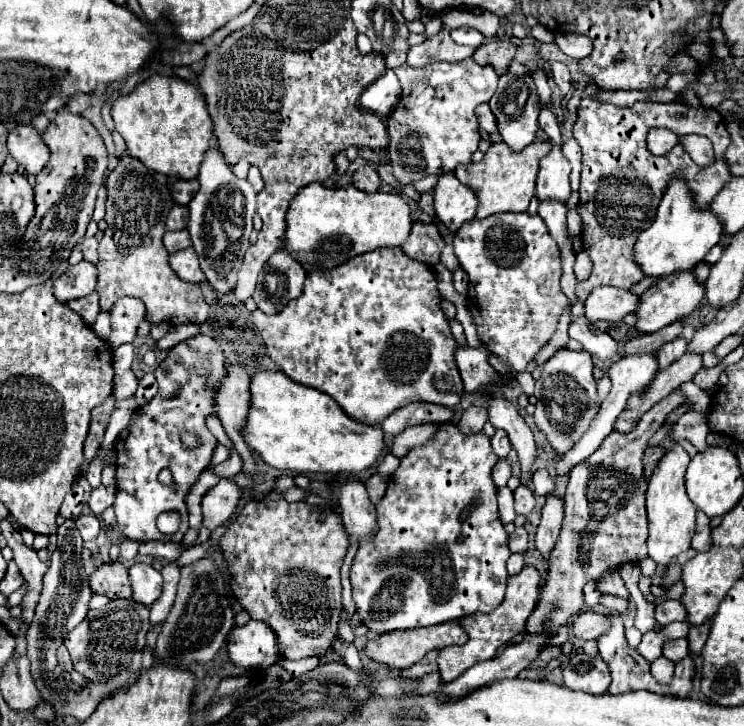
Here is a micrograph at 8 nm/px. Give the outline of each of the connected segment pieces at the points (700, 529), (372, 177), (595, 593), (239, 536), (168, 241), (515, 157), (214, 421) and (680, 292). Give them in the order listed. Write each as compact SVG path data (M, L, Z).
M699 512L697 514L697 526L695 526L695 536L691 540L691 548L697 552L705 552L711 548L711 528L709 528L709 518Z
M365 164L353 172L353 186L363 192L377 192L379 184L381 184L379 174L371 164Z
M587 584L587 588L583 588L583 592L585 592L585 604L591 606L591 608L599 608L601 592L597 590L597 586L595 584Z
M273 490L263 502L249 502L217 540L217 548L229 562L231 590L253 620L261 620L277 634L279 656L299 660L305 656L323 656L335 636L341 612L341 578L339 570L347 552L347 532L341 516L333 510L309 506L305 502L285 502Z
M177 230L177 232L167 232L163 236L163 246L167 246L167 252L179 252L183 248L191 246L191 238L187 234L187 230Z
M495 142L489 146L489 150L485 152L481 162L471 162L471 164L463 164L455 170L457 180L461 180L461 184L467 184L479 204L477 204L477 218L483 220L487 216L493 214L501 214L501 212L525 212L531 198L535 196L535 180L537 180L537 172L539 172L539 160L543 156L547 156L549 152L549 142L533 142L529 144L523 152L513 152L511 148L507 148L507 144L503 142Z
M209 415L206 419L206 424L211 433L217 438L218 443L227 446L227 448L231 448L231 440L229 440L221 421L216 416Z
M675 272L667 278L659 278L651 288L647 288L639 296L639 308L635 310L637 322L635 322L633 330L637 330L639 334L657 332L657 330L673 324L675 320L689 316L699 306L703 296L705 296L705 288L701 284L697 284L693 272Z

